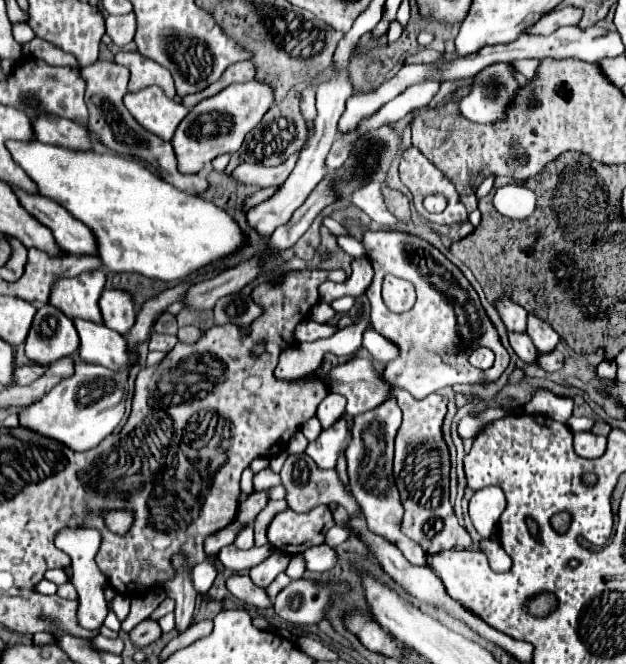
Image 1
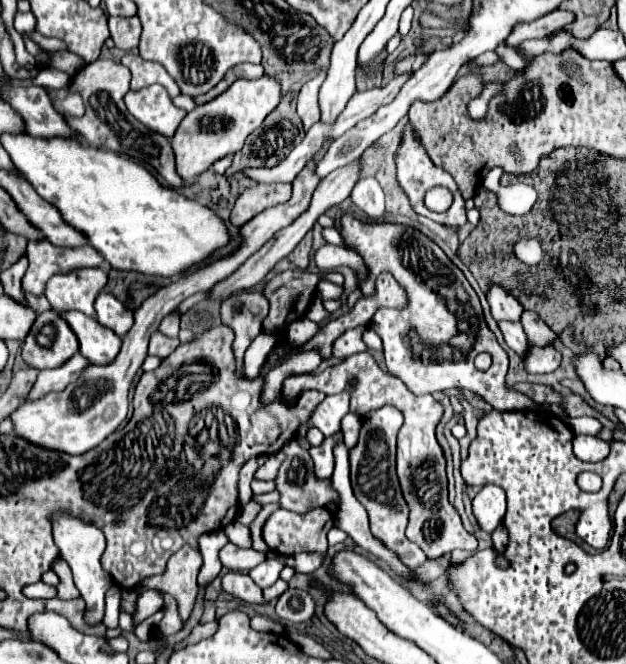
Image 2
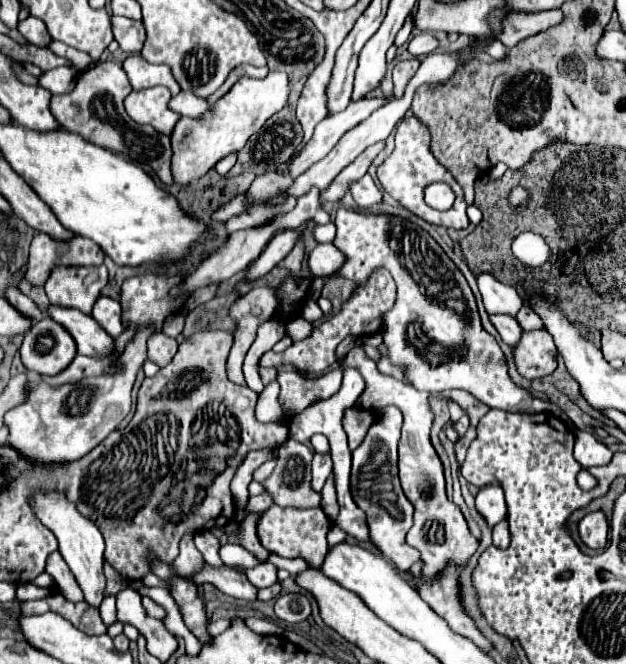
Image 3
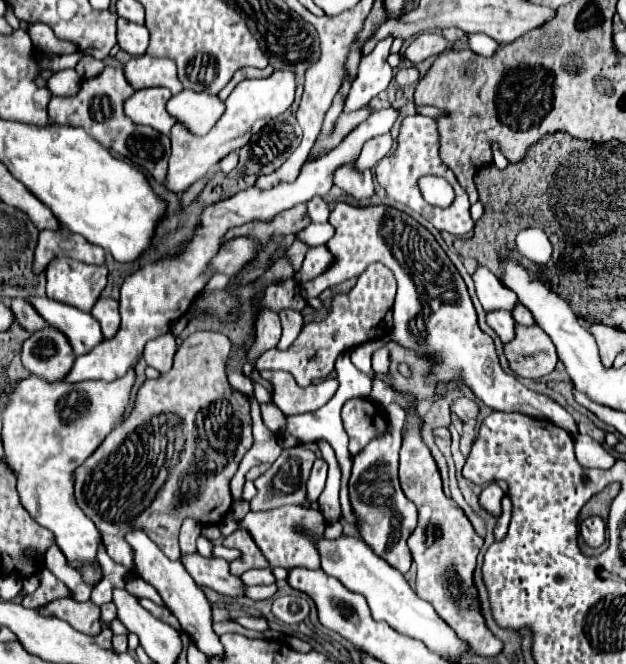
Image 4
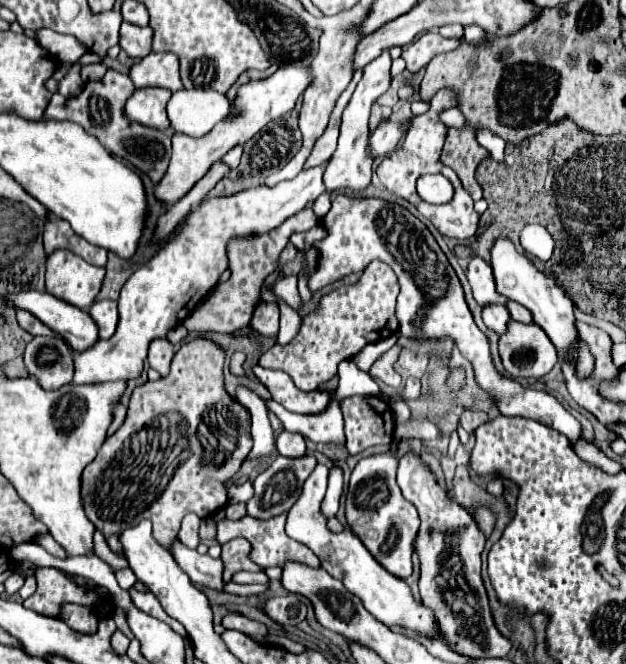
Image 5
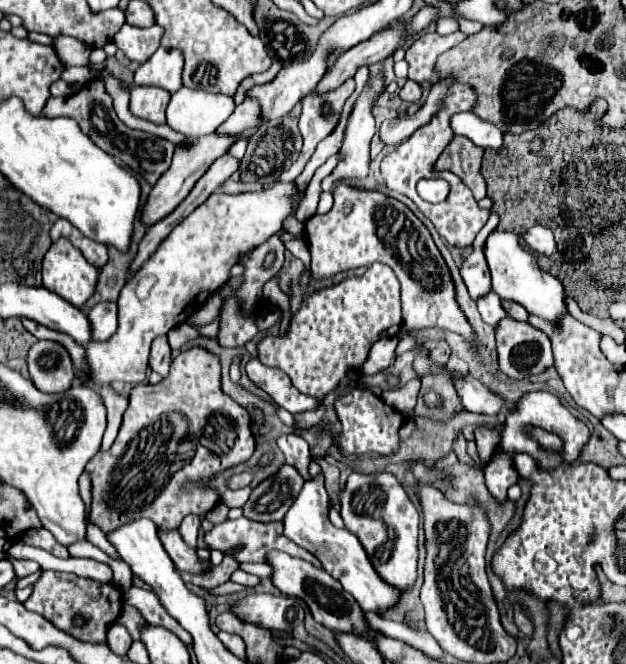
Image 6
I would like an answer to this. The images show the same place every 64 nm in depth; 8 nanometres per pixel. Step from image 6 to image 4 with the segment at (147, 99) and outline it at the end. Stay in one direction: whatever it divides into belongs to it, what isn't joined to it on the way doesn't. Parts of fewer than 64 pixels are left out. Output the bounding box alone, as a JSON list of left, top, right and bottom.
[124,88,174,134]

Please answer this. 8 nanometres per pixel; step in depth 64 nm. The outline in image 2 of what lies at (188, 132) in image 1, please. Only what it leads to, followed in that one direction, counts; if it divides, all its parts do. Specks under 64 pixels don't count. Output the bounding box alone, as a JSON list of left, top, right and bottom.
[172,76,282,182]

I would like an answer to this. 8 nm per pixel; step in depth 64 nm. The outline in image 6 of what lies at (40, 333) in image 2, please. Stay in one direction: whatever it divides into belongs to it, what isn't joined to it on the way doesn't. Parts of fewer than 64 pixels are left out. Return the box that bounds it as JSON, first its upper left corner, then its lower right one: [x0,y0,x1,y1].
[28,340,74,392]

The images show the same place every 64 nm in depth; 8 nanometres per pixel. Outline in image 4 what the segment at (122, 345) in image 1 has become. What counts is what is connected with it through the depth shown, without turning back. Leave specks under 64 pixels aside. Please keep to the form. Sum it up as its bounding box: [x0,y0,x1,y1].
[28,296,104,354]

